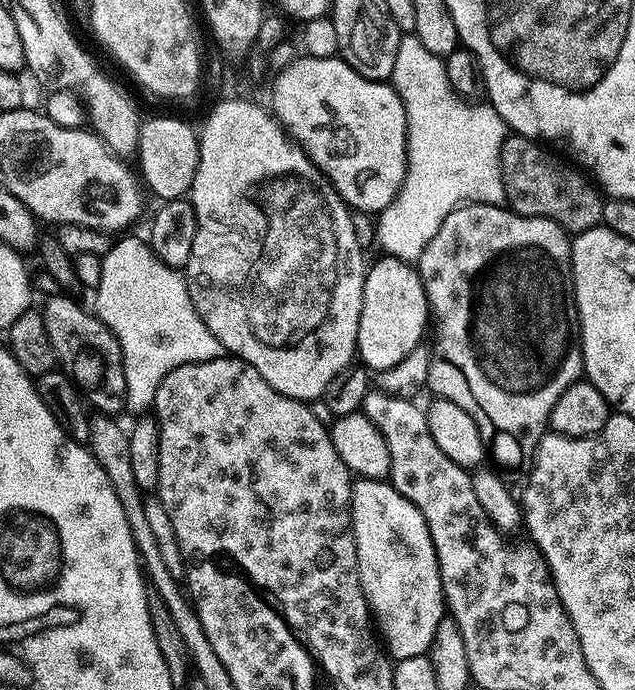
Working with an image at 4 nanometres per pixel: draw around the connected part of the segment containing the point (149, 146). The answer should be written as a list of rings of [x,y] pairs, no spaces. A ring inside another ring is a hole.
[[[172,116],[145,119],[140,125],[139,160],[139,175],[147,191],[149,188],[157,196],[157,201],[179,200],[187,197],[200,161],[200,138],[197,129],[195,127],[192,129],[186,121],[175,120]]]

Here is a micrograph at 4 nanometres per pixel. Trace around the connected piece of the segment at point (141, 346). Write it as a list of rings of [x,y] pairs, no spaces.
[[[132,234],[119,237],[105,256],[101,257],[102,275],[99,286],[94,290],[94,312],[114,334],[122,350],[127,392],[124,396],[124,408],[126,412],[130,411],[137,416],[145,413],[155,403],[157,388],[170,370],[177,369],[180,365],[212,361],[225,355],[225,350],[194,310],[187,277],[179,269],[166,266],[158,259],[143,237],[128,235]]]

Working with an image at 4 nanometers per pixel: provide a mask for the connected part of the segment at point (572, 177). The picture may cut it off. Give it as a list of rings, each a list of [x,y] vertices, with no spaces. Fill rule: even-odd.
[[[512,134],[505,139],[500,169],[507,207],[530,218],[546,218],[562,226],[569,234],[597,227],[602,221],[604,205],[597,185],[583,171],[577,170],[571,163],[563,164],[544,148],[547,147],[543,143],[530,140],[527,136]]]

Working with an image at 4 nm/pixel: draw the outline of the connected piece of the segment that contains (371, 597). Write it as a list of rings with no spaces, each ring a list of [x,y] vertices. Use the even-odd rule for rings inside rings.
[[[357,479],[352,485],[352,533],[356,539],[360,585],[383,647],[393,661],[425,655],[432,647],[438,622],[446,615],[446,601],[440,563],[420,508],[398,494],[388,480]]]

